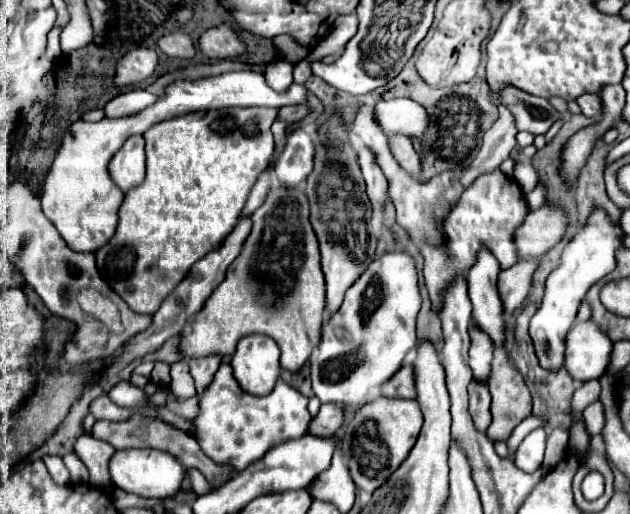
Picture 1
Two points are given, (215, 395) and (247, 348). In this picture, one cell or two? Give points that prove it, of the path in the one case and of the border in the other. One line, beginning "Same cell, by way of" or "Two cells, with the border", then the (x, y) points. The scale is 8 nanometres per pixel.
Two cells, with the border (229, 364), (233, 368), (234, 378), (242, 387), (242, 390), (254, 396), (270, 394), (276, 382), (280, 379)

